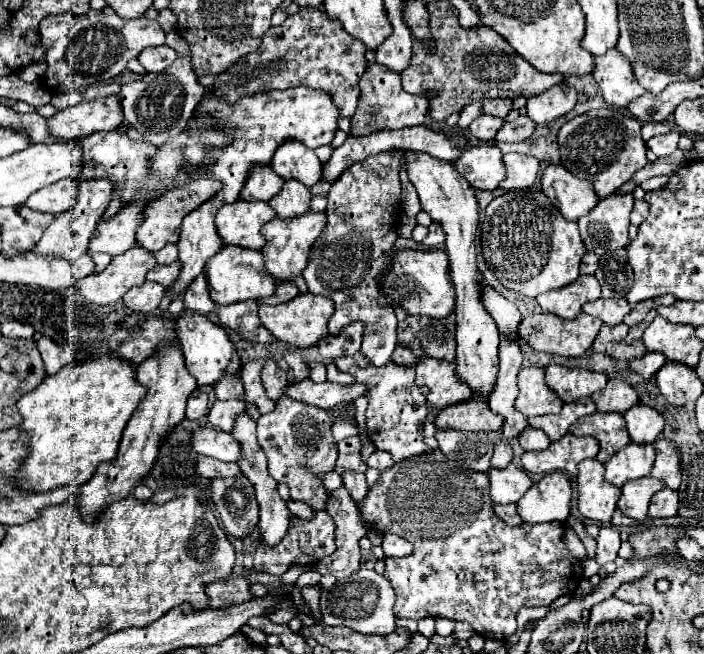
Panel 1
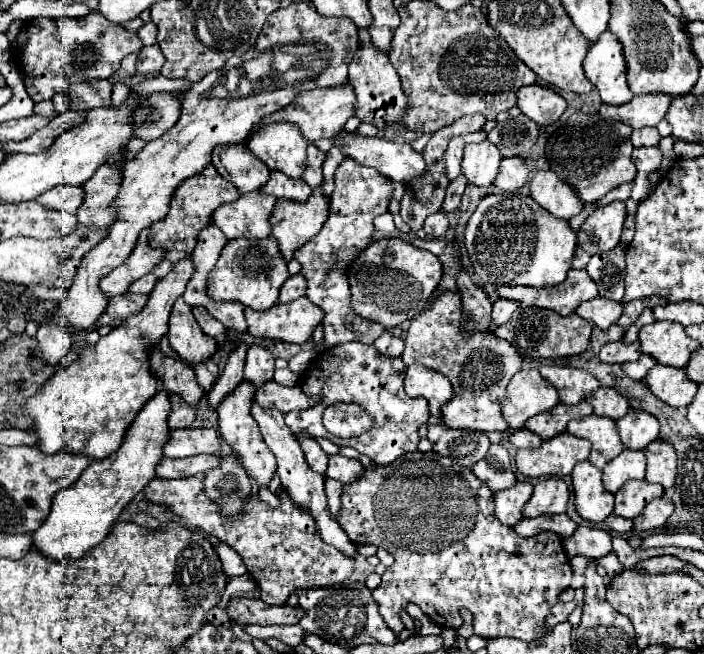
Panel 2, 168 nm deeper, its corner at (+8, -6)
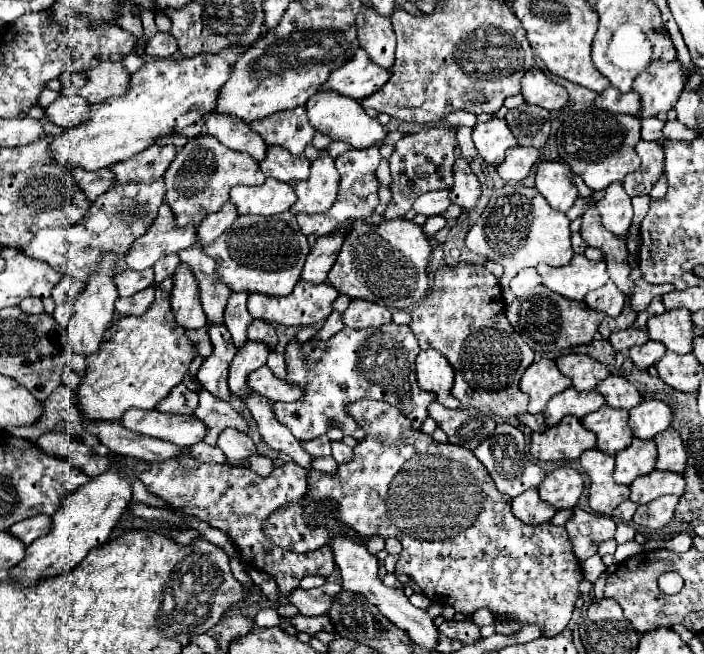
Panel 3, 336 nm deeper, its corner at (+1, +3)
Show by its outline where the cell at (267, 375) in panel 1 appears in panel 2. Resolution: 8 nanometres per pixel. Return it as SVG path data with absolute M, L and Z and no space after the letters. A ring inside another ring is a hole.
M251 346L247 350L245 360L245 382L253 382L255 388L263 386L263 382L269 382L275 372L275 358L273 354L263 346Z

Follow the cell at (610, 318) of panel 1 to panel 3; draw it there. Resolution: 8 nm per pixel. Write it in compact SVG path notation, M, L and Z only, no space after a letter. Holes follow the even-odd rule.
M608 281L604 287L590 291L584 301L596 311L604 311L610 317L618 317L624 307L624 293L612 281Z

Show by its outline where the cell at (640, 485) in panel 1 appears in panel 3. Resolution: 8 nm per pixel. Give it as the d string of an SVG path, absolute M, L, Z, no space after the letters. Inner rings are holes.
M654 469L652 473L638 477L630 485L630 489L632 489L630 499L638 505L644 505L662 495L678 495L680 497L684 493L684 487L686 487L686 481L682 475L672 473L672 471Z

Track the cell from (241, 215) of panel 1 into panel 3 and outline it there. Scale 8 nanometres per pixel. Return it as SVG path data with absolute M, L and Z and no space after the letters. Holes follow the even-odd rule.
M266 179L258 187L234 187L230 191L230 201L238 207L240 215L274 215L290 209L296 201L292 185L276 179Z

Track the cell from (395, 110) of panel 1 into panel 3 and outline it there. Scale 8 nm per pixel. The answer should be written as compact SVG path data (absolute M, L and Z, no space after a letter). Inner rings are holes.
M362 5L356 17L358 41L366 49L370 59L382 67L394 65L396 51L396 33L392 29L390 17L374 13L374 5Z

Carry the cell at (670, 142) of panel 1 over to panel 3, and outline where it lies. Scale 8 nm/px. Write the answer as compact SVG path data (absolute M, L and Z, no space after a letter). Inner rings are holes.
M640 141L636 145L636 153L642 159L642 165L636 173L630 173L624 177L622 185L624 191L630 197L636 195L648 195L654 187L654 183L664 173L664 149L656 141Z

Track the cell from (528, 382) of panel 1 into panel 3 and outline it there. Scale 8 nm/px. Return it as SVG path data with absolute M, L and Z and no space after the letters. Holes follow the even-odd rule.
M538 359L534 361L520 379L520 389L530 395L528 411L540 413L552 395L572 387L572 381L564 377L554 359Z

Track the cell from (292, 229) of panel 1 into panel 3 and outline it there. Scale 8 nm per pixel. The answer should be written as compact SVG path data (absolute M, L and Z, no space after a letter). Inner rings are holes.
M326 149L310 165L310 177L306 181L290 183L298 195L292 205L294 215L298 213L324 213L336 201L340 177L334 167L334 157L328 155Z

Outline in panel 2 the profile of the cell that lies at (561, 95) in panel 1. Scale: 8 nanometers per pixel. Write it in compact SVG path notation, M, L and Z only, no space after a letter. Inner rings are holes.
M539 84L523 86L521 90L517 90L517 106L537 126L555 124L567 110L567 102L559 92L543 88Z

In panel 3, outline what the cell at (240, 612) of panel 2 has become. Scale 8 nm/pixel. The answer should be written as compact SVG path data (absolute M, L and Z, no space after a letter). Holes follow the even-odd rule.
M326 583L318 589L294 589L290 593L290 603L296 605L300 609L302 615L310 615L310 617L318 617L318 615L326 615L330 611L332 599L342 591L340 583Z

